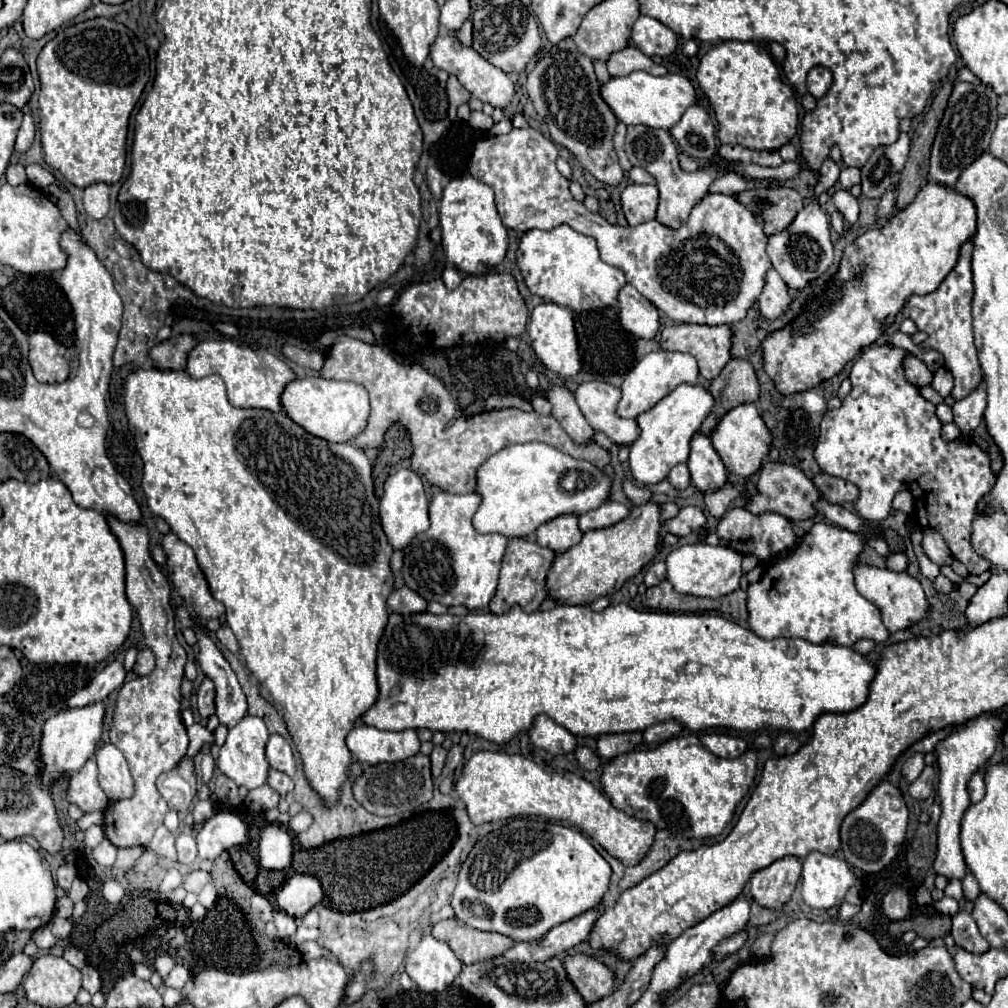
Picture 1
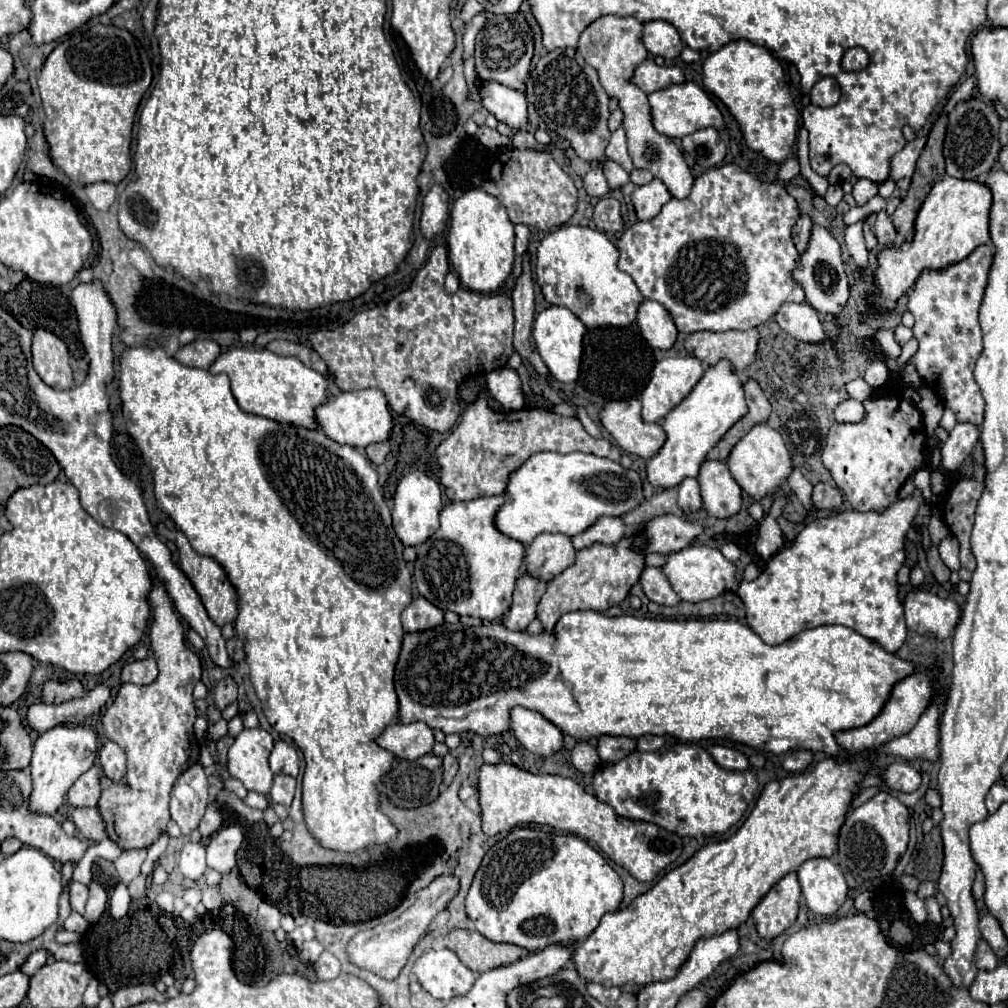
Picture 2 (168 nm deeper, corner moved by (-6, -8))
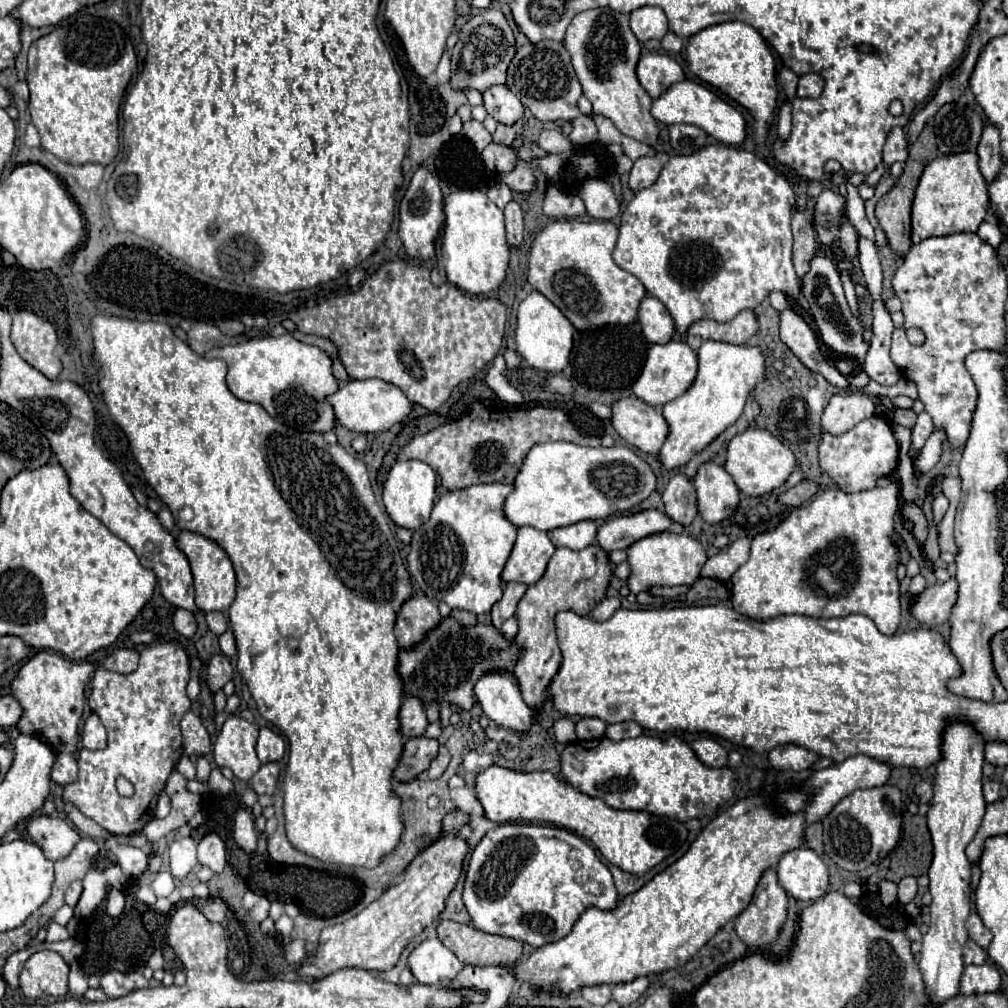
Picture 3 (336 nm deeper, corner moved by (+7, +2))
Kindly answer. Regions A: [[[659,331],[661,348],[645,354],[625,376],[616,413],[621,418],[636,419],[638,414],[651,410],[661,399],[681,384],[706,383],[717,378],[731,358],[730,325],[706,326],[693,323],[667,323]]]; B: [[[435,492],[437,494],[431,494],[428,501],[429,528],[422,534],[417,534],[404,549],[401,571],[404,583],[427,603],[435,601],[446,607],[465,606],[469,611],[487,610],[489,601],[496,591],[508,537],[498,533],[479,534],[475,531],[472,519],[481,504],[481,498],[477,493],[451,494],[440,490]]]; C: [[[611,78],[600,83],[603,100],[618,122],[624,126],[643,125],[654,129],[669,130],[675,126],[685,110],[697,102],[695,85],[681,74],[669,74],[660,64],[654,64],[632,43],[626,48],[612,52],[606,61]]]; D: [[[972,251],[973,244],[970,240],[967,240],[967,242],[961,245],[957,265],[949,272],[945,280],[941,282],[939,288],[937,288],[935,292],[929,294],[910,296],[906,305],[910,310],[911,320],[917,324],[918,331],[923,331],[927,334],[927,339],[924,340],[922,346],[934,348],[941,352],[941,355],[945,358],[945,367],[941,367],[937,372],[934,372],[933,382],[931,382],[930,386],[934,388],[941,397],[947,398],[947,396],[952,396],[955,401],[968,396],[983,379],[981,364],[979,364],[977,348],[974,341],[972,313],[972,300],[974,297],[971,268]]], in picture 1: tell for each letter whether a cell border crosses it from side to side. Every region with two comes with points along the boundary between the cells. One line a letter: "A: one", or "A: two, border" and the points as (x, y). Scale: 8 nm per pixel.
A: two, border (663, 350), (690, 353), (697, 364), (699, 380), (701, 382)
B: one
C: two, border (667, 73), (653, 75), (648, 71), (636, 70), (627, 75), (611, 77)
D: two, border (943, 367), (953, 378), (953, 387), (950, 395)

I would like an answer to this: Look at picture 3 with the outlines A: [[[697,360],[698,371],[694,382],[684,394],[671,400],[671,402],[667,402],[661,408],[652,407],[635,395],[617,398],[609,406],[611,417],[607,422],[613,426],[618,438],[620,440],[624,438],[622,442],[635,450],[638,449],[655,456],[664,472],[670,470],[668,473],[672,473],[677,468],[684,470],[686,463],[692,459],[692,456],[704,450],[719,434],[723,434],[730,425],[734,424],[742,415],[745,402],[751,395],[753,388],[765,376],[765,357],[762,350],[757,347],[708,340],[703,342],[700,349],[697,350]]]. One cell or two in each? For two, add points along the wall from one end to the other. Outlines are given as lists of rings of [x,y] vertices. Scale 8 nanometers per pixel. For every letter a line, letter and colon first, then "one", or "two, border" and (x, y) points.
A: two, border (660, 408), (661, 415), (667, 424), (667, 433), (655, 456)

